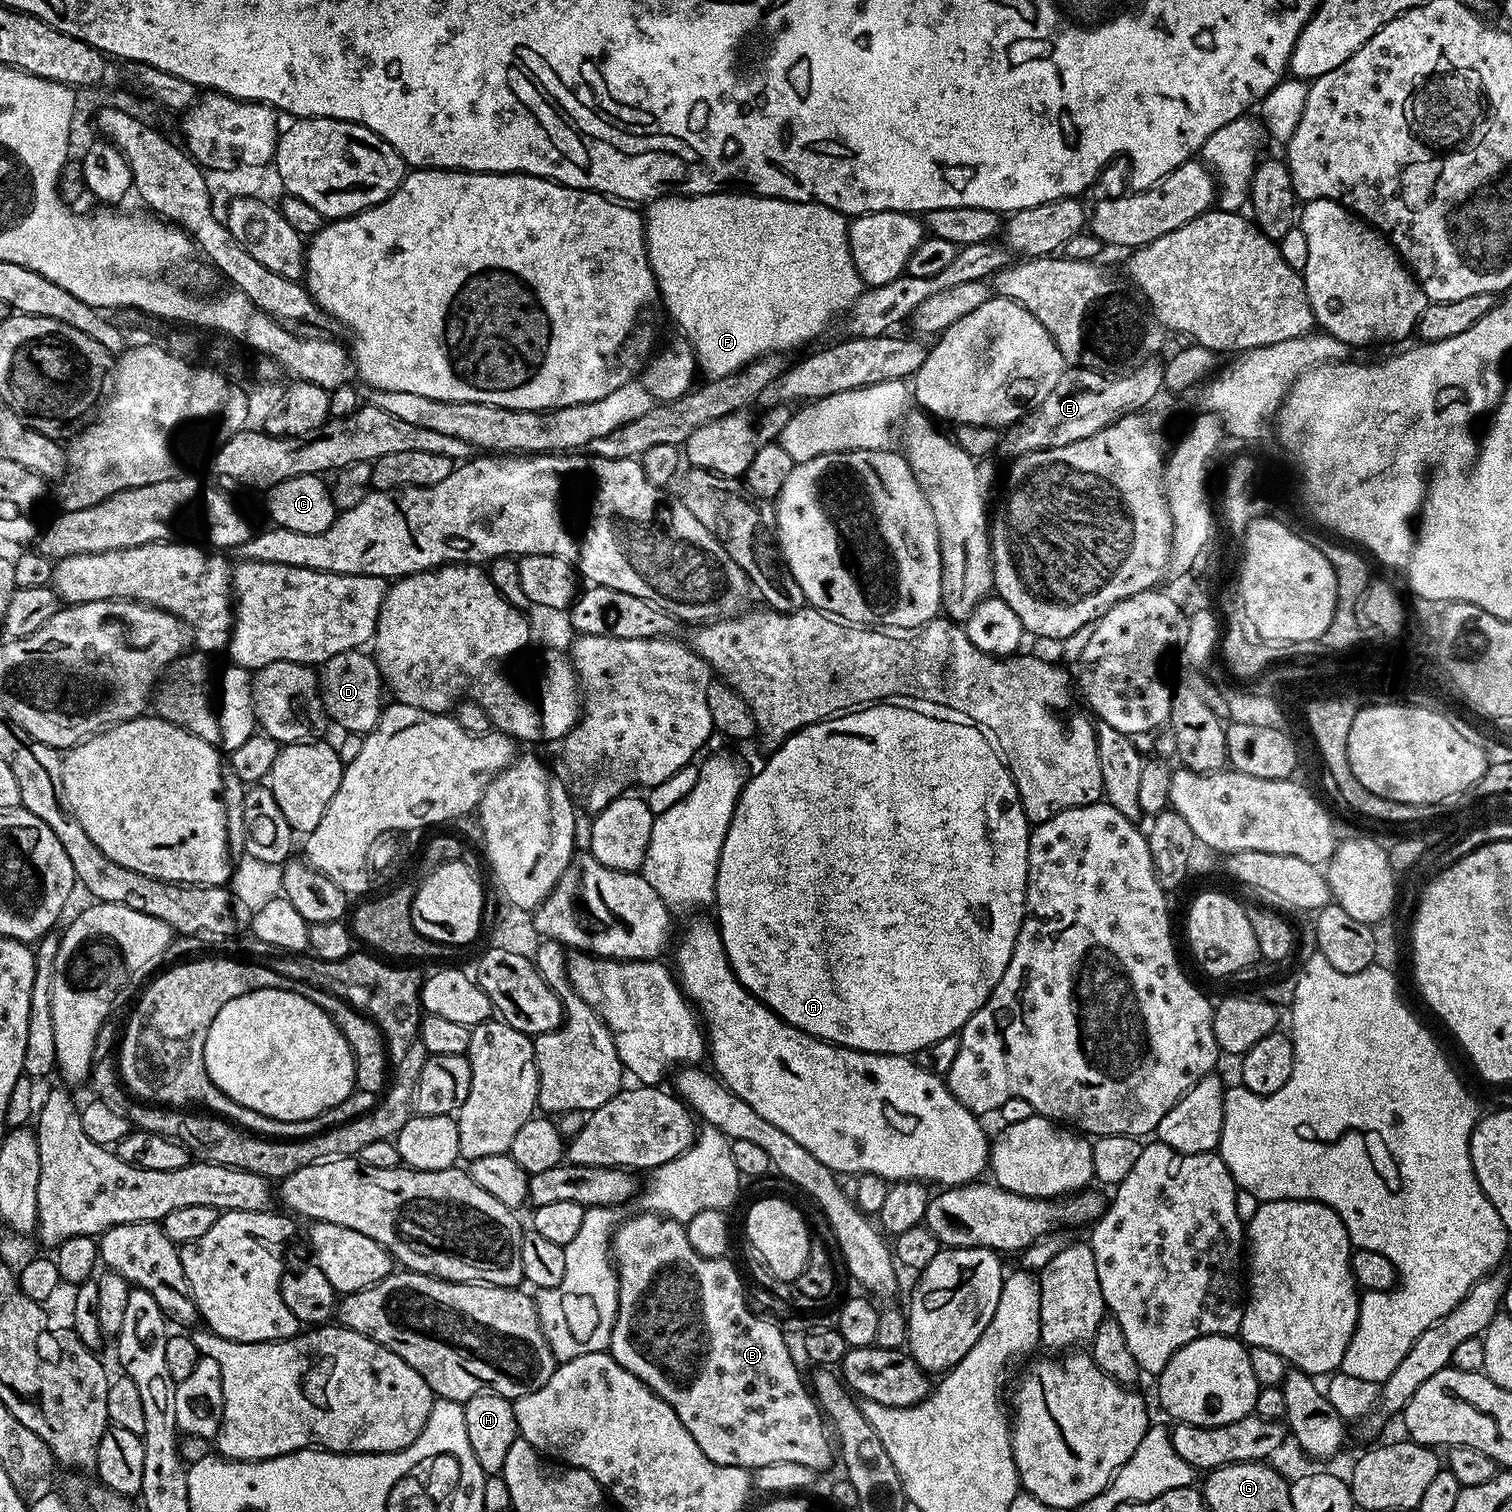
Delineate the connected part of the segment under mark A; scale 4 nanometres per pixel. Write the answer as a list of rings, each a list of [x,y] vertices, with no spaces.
[[[885,702],[871,704],[863,709],[864,724],[855,715],[835,716],[833,720],[823,720],[817,724],[806,726],[800,732],[789,736],[779,748],[771,753],[772,756],[760,768],[756,777],[745,783],[742,794],[736,803],[734,818],[730,818],[730,830],[726,830],[726,842],[722,842],[722,854],[718,858],[718,878],[716,879],[716,908],[715,923],[720,929],[722,946],[726,950],[728,964],[734,970],[738,982],[750,993],[756,996],[774,1014],[778,1014],[790,1026],[802,1030],[806,1034],[825,1040],[828,1044],[840,1044],[843,1048],[853,1048],[863,1052],[889,1052],[892,1056],[915,1054],[922,1050],[922,1046],[930,1046],[930,1042],[938,1042],[938,1038],[955,1036],[963,1028],[964,1023],[980,1009],[990,998],[994,986],[1006,974],[1006,966],[1012,957],[1020,927],[1024,921],[1024,899],[1028,889],[1028,837],[1030,835],[1030,821],[1024,812],[1020,795],[1016,789],[1014,778],[1010,774],[1004,758],[996,753],[994,746],[986,742],[986,734],[978,730],[978,726],[968,724],[968,720],[959,720],[934,710],[922,710],[920,704],[907,702]]]

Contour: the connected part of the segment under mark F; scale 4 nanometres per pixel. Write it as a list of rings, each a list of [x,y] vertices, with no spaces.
[[[725,190],[722,192],[715,192],[709,196],[659,196],[657,200],[651,201],[647,205],[648,212],[643,213],[644,218],[644,241],[646,242],[646,250],[648,251],[648,261],[650,262],[650,270],[654,274],[656,279],[656,288],[660,291],[660,298],[663,307],[668,307],[668,312],[673,316],[674,319],[680,323],[680,328],[683,335],[686,337],[689,344],[692,345],[699,367],[702,369],[705,377],[717,378],[719,376],[729,376],[734,374],[739,368],[744,368],[750,362],[754,362],[760,356],[767,356],[769,354],[788,354],[791,348],[800,348],[803,344],[808,344],[811,340],[816,340],[824,331],[828,328],[828,323],[837,316],[837,318],[843,317],[847,313],[848,309],[851,308],[855,300],[858,299],[860,293],[864,291],[866,285],[861,280],[858,270],[854,266],[854,262],[850,258],[850,248],[848,246],[848,220],[846,219],[843,212],[836,212],[833,208],[827,208],[824,204],[810,203],[803,204],[797,200],[776,200],[773,196],[754,196],[751,194],[737,194],[732,190]]]

